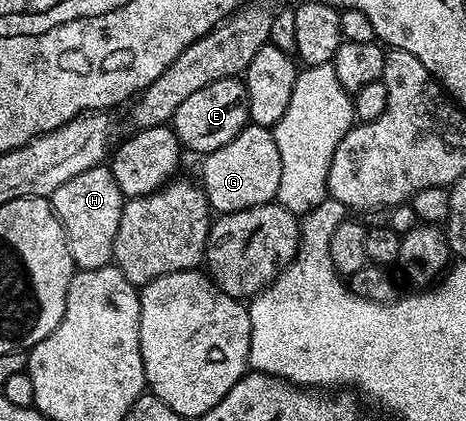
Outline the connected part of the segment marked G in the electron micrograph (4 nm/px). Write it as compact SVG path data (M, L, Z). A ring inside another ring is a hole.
M248 123L237 138L204 157L201 187L212 211L223 215L253 206L272 203L281 184L281 156L274 133L265 127Z

